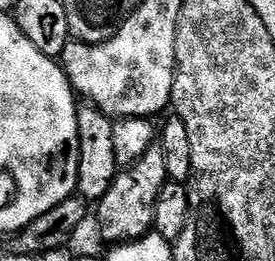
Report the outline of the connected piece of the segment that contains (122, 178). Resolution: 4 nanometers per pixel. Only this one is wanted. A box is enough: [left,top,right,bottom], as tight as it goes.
[98,145,169,243]

